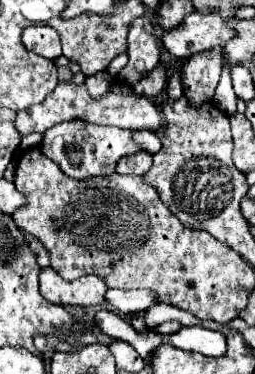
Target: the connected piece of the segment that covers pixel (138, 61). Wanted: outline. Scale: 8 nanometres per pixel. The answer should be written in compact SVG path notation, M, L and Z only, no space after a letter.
M137 17L129 29L127 55L129 61L119 73L123 83L137 85L153 67L159 63L159 43L155 37L155 27L147 17Z

